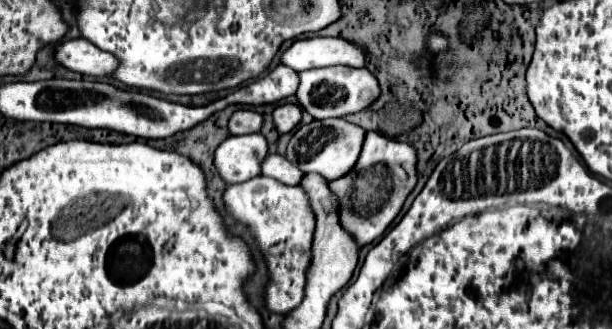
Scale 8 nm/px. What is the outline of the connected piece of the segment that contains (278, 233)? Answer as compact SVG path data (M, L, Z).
M255 177L245 183L227 185L223 191L225 209L235 221L249 227L255 243L263 249L263 259L269 269L263 305L269 313L289 313L303 301L305 271L311 261L311 239L315 231L315 215L301 187L283 185L271 177Z

